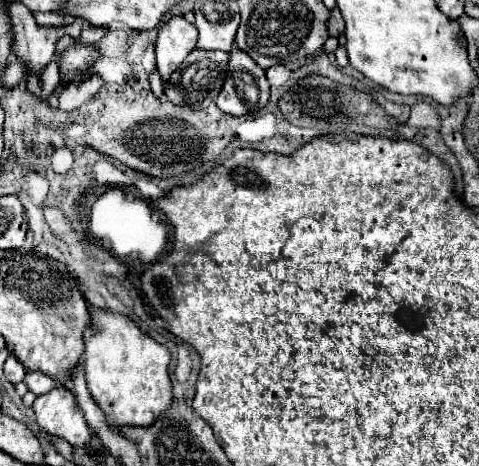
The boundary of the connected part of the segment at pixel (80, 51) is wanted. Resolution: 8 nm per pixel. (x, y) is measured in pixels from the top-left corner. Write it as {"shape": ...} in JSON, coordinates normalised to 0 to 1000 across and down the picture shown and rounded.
{"shape":[[[161,92],[127,114],[123,122],[123,178],[144,182],[152,174],[173,174],[182,165],[186,144],[203,131],[203,105],[190,97]]]}

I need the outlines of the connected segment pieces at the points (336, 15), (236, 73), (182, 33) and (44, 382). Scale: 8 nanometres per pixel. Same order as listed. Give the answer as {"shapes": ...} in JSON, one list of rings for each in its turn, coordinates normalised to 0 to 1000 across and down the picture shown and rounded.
{"shapes":[[[[699,15],[691,19],[691,41],[687,41],[687,71],[691,79],[708,79],[720,67],[720,45],[712,41],[712,24]]],[[[486,105],[478,161],[449,221],[474,247],[532,247],[562,221],[562,174],[553,152],[537,144],[520,118]]],[[[361,36],[332,62],[324,92],[328,152],[340,178],[353,178],[357,157],[386,131],[386,122],[407,105],[411,62],[382,36]]],[[[69,796],[52,805],[52,822],[61,830],[61,839],[69,839],[73,848],[90,848],[102,843],[119,822],[111,822],[111,813],[86,796]]]]}

